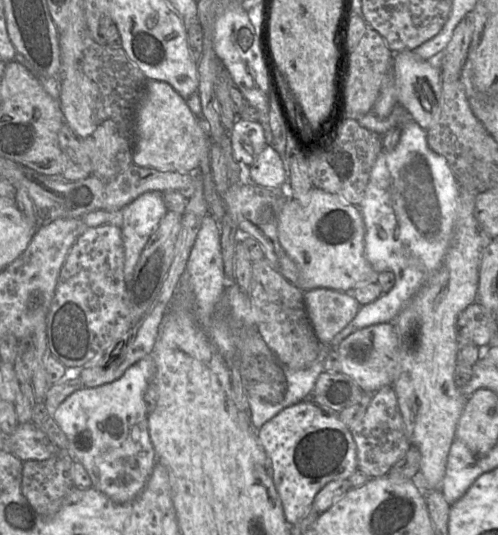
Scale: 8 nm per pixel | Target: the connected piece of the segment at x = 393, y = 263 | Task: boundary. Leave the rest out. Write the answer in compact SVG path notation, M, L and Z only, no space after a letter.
M413 119L406 121L401 127L400 138L395 148L389 152L381 151L378 155L370 173L363 201L360 206L356 206L360 209L365 224L365 256L376 273L392 271L395 275L395 284L389 292L361 306L356 316L334 336L329 346L336 348L352 333L371 325L390 323L398 316L430 273L442 263L454 229L459 194L460 187L446 158L429 147L426 130Z

